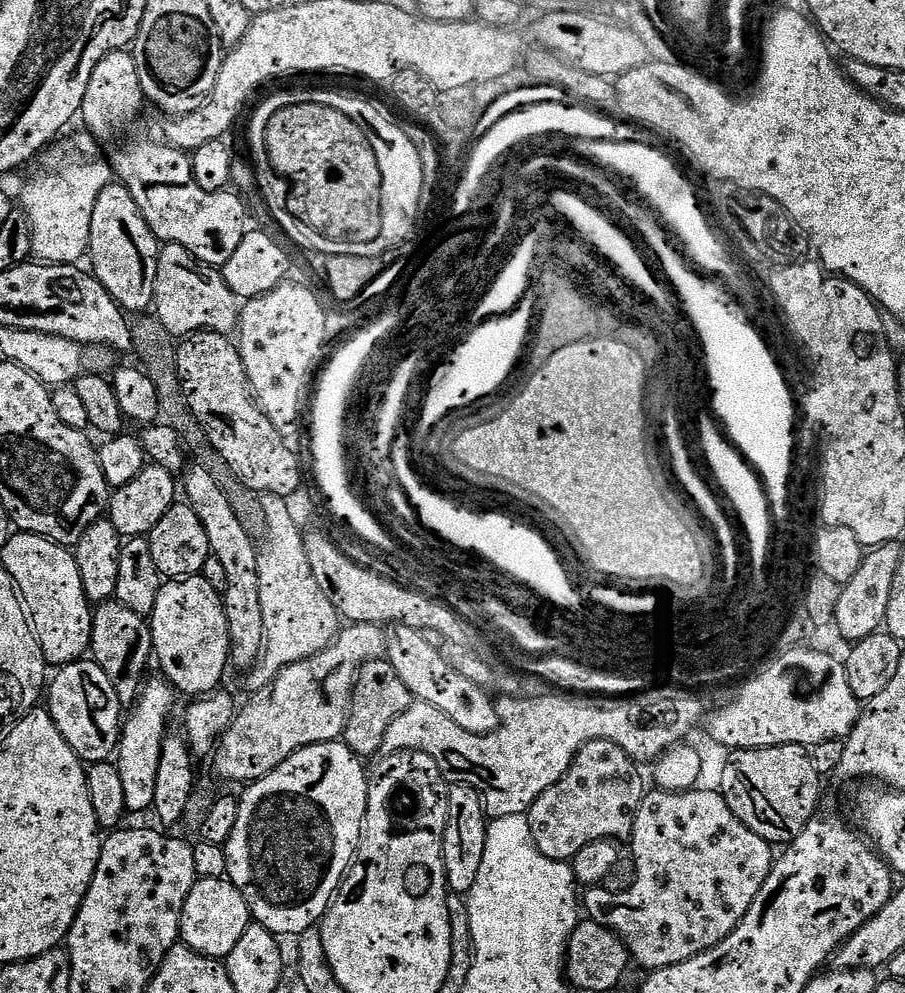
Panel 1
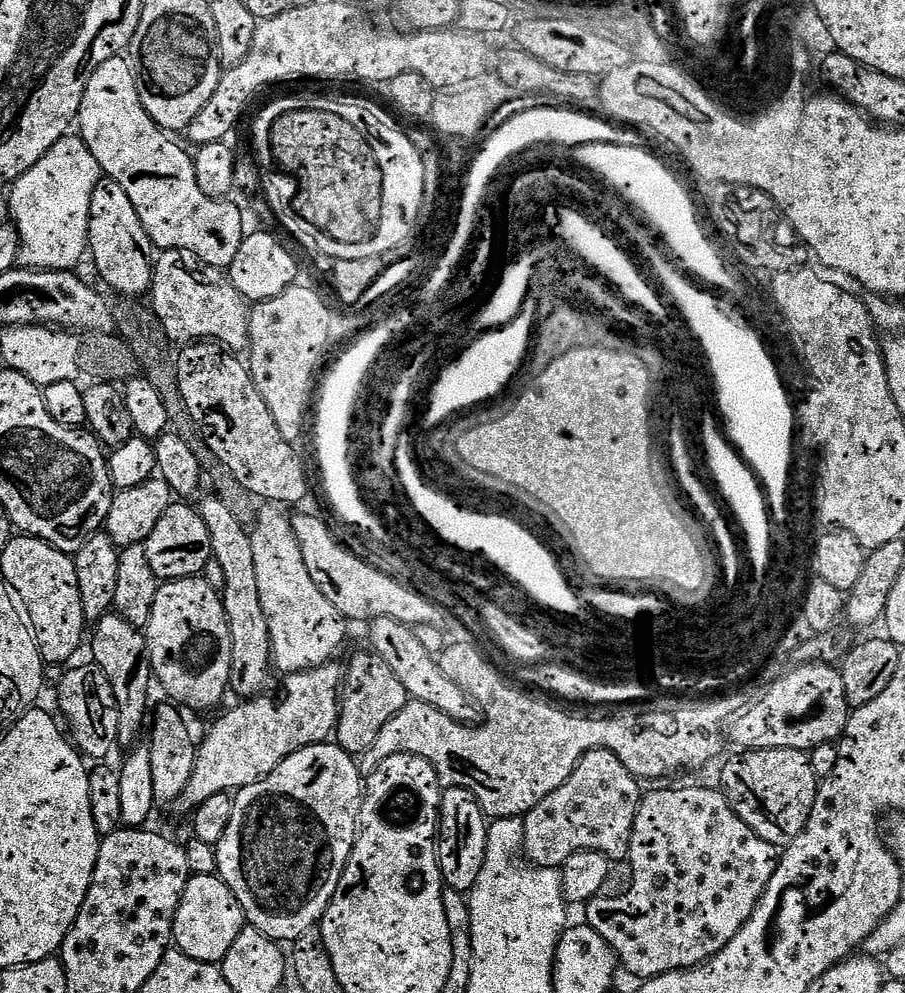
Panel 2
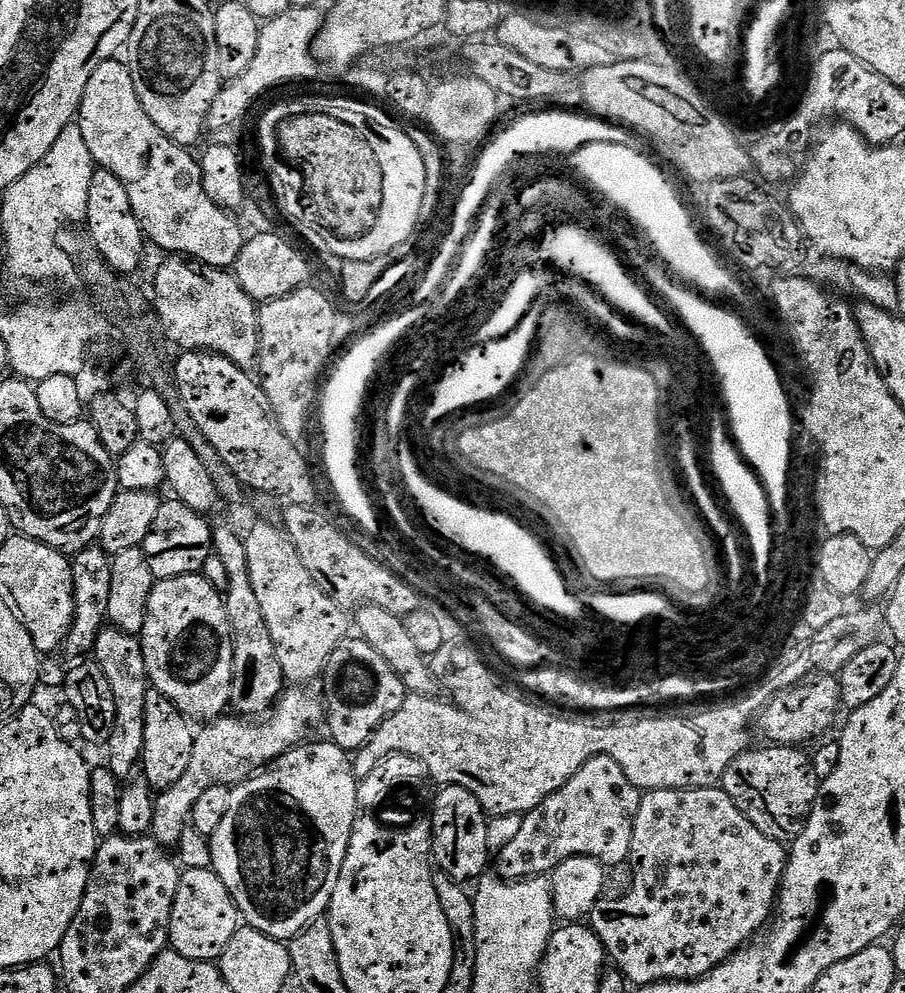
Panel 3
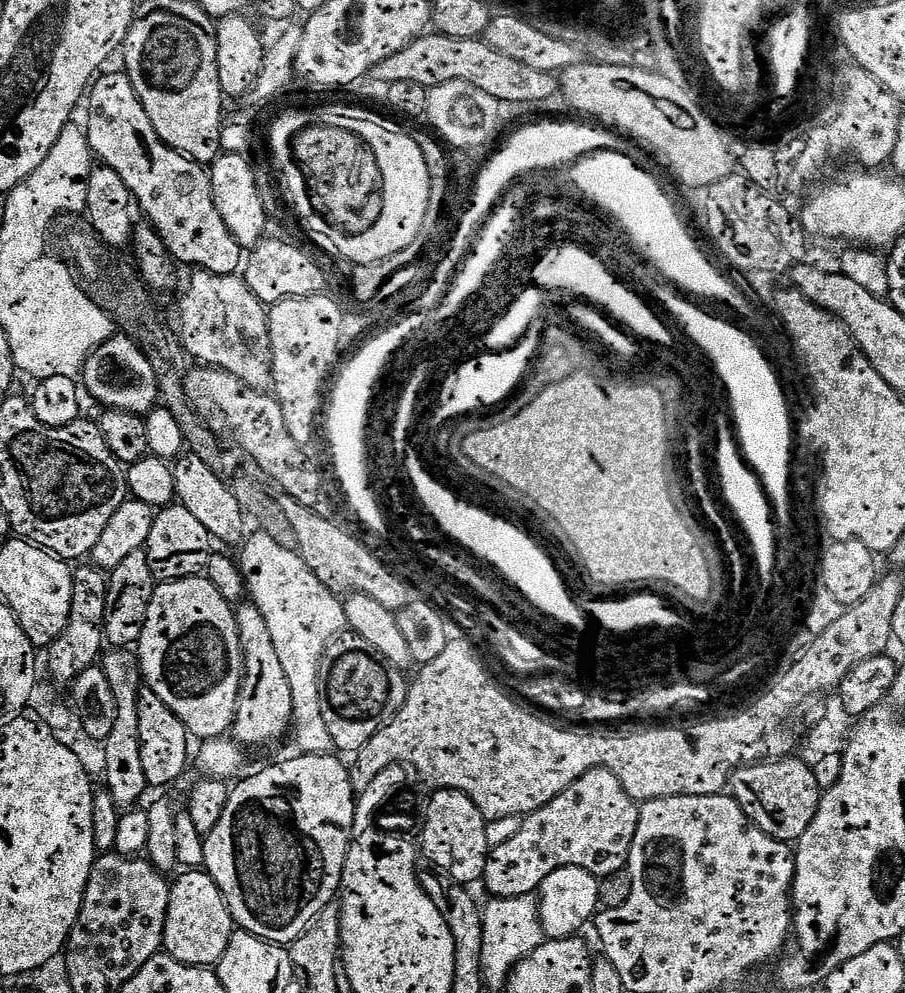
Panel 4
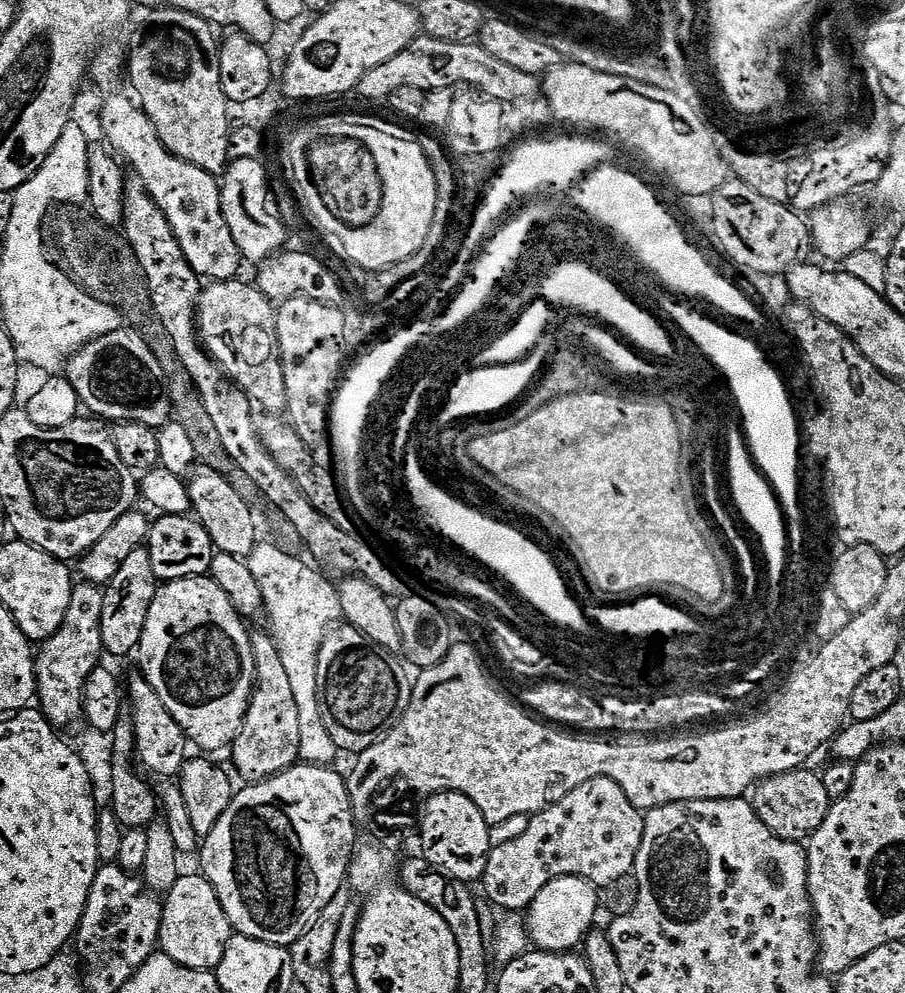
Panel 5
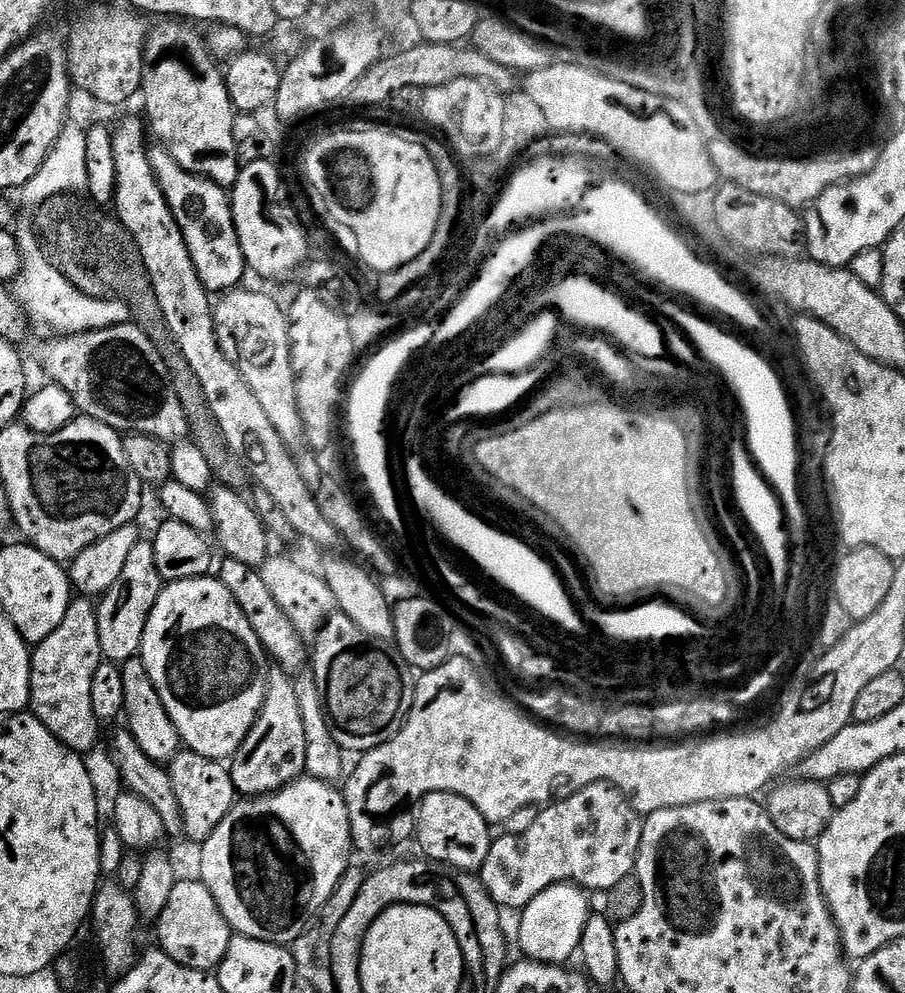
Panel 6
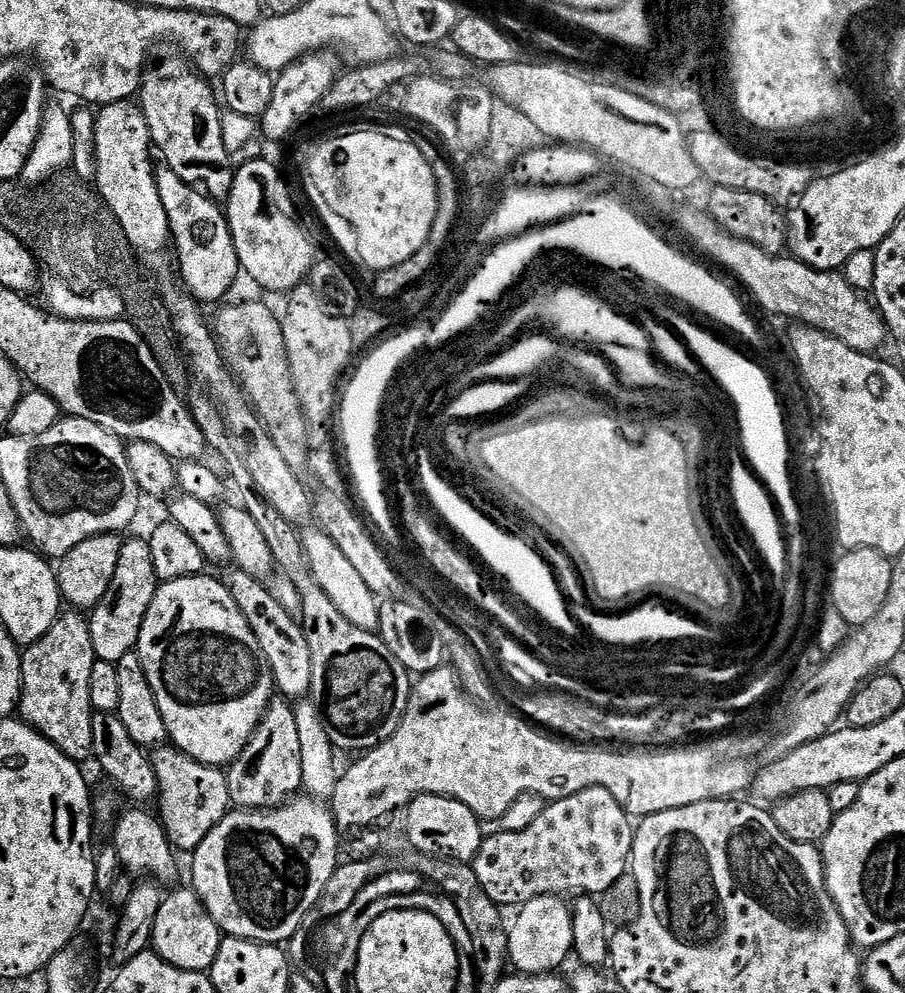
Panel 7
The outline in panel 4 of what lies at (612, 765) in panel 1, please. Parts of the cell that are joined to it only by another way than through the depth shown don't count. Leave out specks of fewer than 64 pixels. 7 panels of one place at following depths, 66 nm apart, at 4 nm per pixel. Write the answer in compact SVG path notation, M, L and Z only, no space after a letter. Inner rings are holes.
M595 768L578 782L571 784L558 798L554 798L537 812L529 812L523 817L518 834L506 842L495 845L488 853L486 870L482 881L492 891L493 897L509 900L515 896L530 896L539 889L540 883L560 867L581 867L590 874L603 878L613 872L624 872L628 866L628 855L638 830L640 804L626 794L626 786L618 782L614 774L605 768Z

